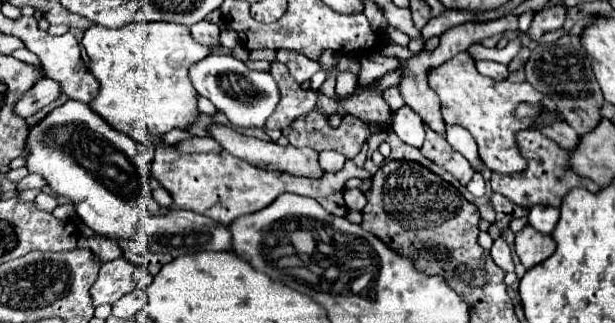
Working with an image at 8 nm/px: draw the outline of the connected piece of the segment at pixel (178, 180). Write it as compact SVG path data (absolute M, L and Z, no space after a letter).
M161 138L155 140L155 156L153 156L153 178L171 194L173 204L177 208L193 210L225 226L233 222L233 218L239 218L269 206L283 192L315 198L329 214L345 216L347 214L347 206L343 202L345 180L351 176L365 176L365 174L367 174L365 170L357 168L351 160L347 160L343 170L335 174L323 174L323 178L293 176L289 172L257 168L225 150L219 154L211 154L211 152L181 154L175 148L175 144L165 144L161 142Z

